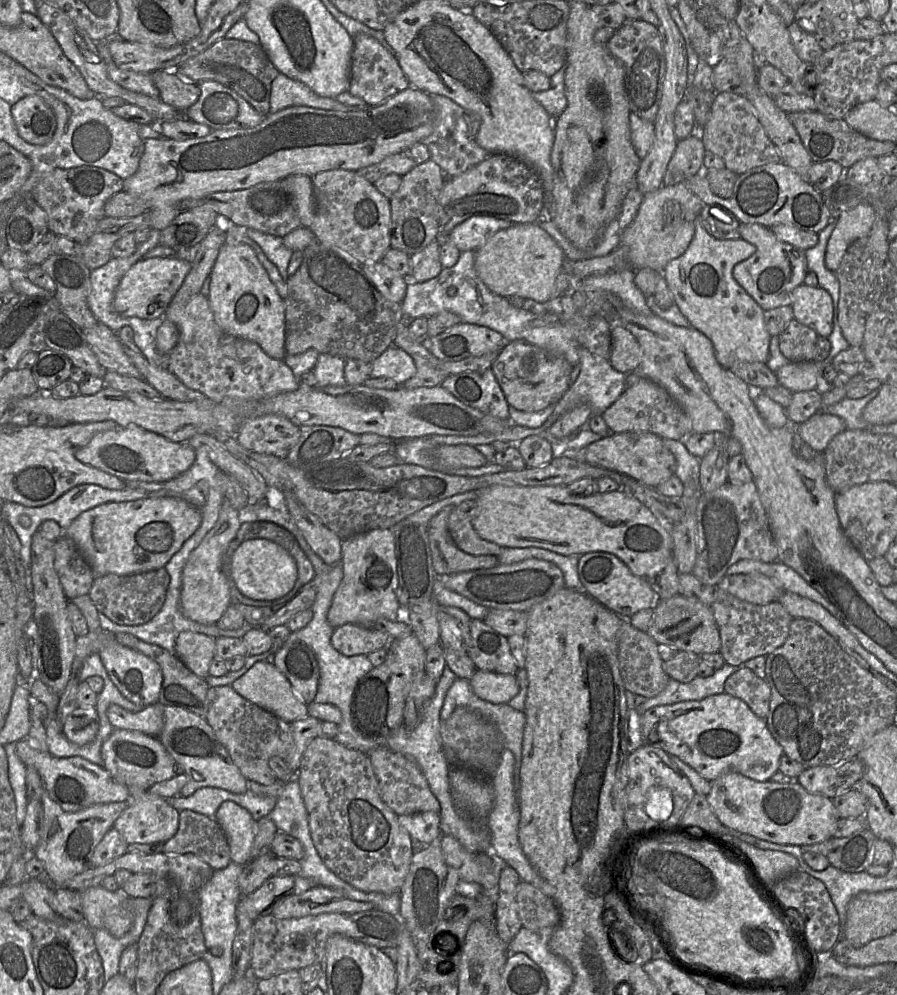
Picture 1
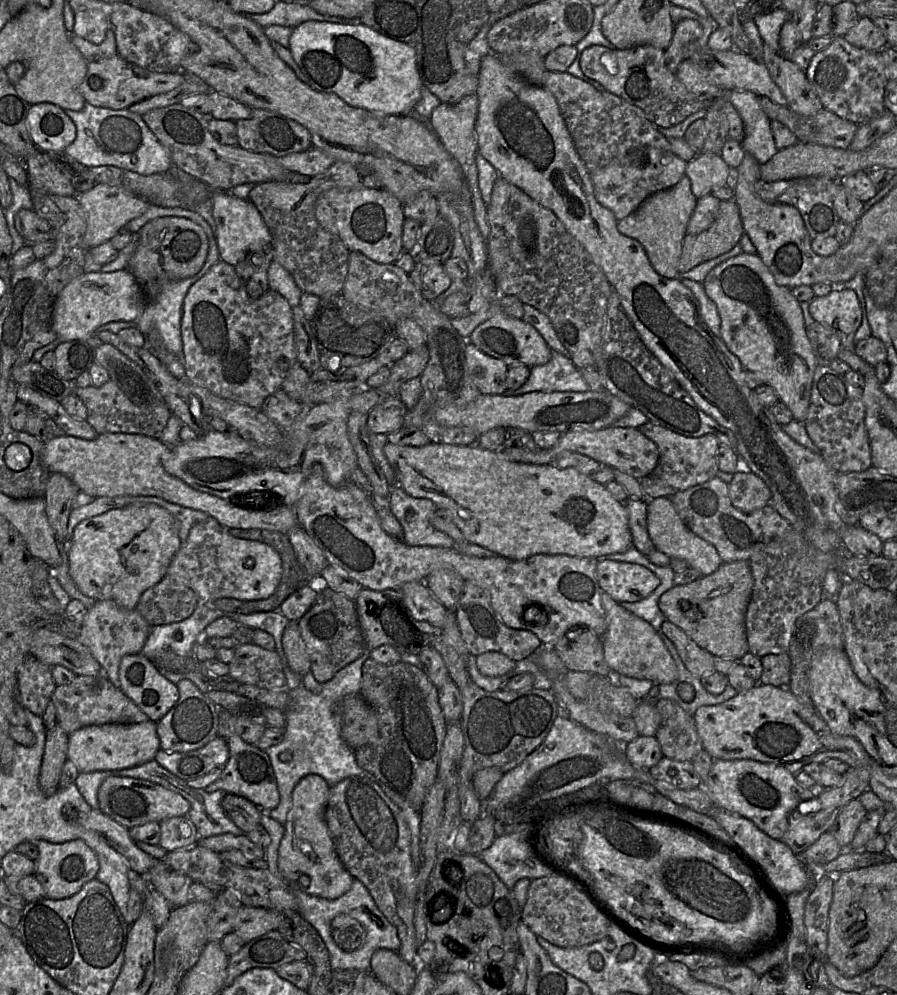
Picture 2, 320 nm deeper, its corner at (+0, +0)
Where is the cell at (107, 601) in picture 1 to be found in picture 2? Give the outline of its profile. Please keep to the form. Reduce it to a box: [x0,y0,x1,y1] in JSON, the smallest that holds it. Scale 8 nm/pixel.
[135,575,196,626]

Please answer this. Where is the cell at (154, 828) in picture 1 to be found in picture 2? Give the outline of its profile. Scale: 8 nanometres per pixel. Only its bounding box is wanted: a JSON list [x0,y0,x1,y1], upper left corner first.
[158,817,198,852]

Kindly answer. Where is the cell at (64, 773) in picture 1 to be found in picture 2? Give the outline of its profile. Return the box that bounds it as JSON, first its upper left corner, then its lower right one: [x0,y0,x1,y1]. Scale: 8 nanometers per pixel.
[97,777,190,829]

